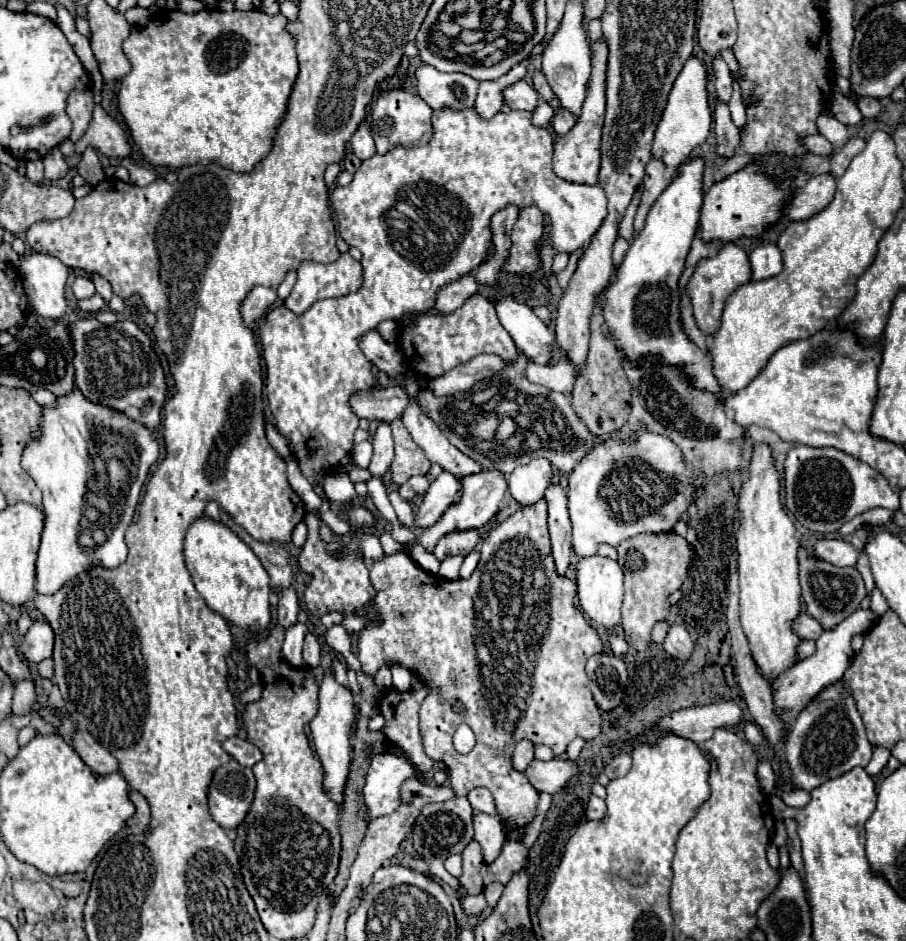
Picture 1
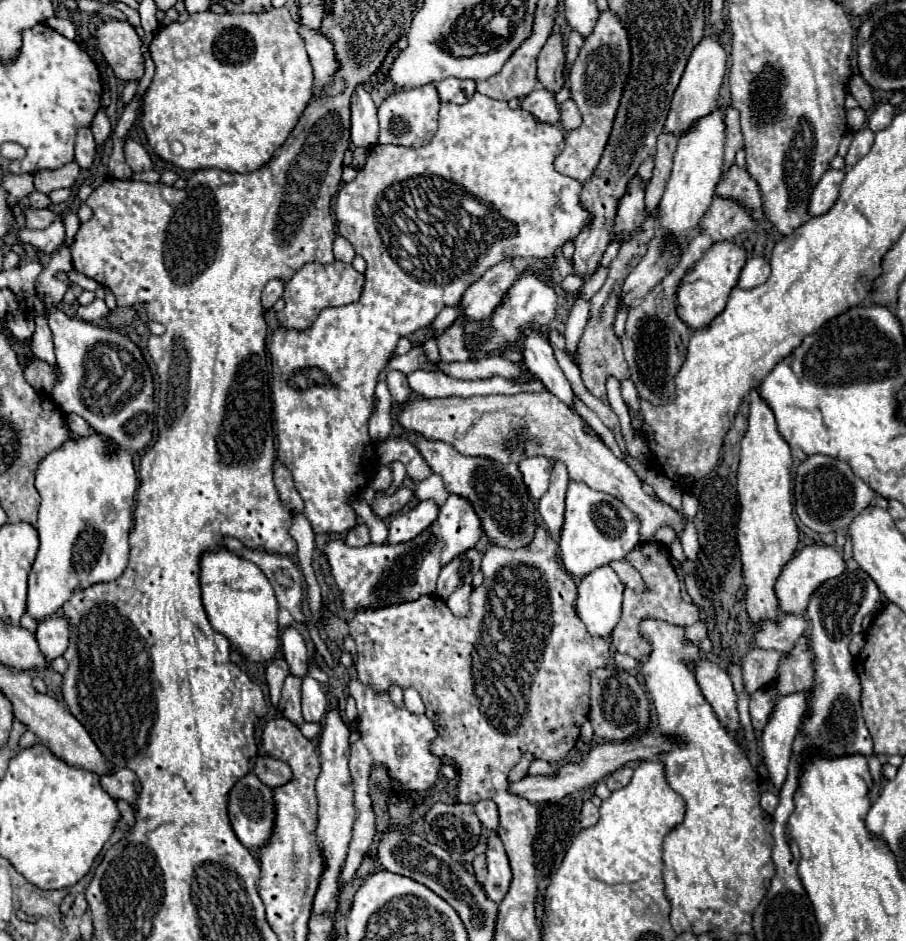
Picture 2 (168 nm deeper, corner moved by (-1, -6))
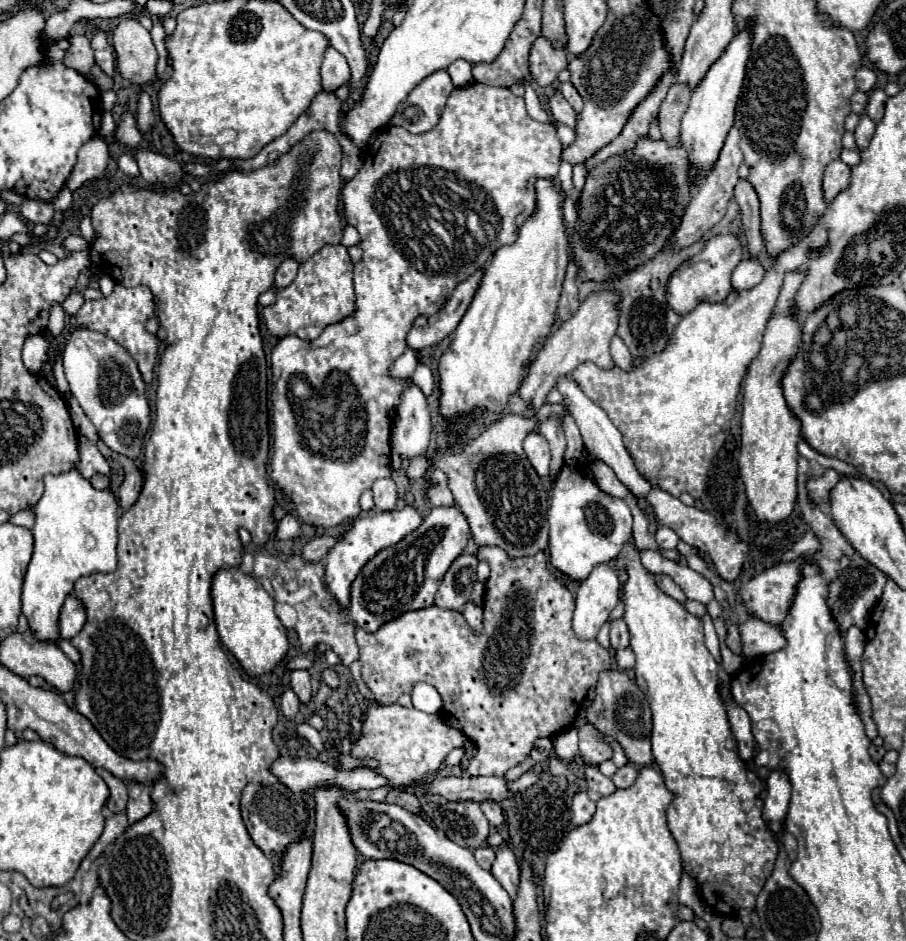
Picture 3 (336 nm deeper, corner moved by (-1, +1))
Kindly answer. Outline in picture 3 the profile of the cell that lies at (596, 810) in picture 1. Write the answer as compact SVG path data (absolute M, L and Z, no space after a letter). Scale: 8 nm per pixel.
M576 792L572 798L570 812L572 812L572 824L582 826L582 824L588 824L588 820L594 816L596 804L588 798L586 792Z

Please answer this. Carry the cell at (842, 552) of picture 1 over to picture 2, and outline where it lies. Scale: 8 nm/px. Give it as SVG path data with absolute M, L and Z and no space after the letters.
M808 545L804 547L780 573L776 581L776 597L780 601L780 609L784 613L806 613L806 605L814 589L824 583L826 579L838 577L846 571L846 561L842 559L842 553L828 545Z

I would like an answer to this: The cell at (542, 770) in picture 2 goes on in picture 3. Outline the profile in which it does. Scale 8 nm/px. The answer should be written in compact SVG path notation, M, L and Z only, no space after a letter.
M530 770L530 772L522 774L516 782L512 782L512 784L508 786L508 790L510 790L510 792L524 792L524 790L526 790L526 788L530 788L536 780L538 780L536 772L534 772L534 770Z

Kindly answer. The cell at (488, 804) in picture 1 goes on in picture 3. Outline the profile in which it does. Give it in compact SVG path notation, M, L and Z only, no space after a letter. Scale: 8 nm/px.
M482 802L482 812L486 814L490 826L494 828L500 828L504 824L504 812L502 812L502 806L498 802Z

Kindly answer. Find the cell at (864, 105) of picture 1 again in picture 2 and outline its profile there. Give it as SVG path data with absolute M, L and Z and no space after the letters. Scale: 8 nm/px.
M854 75L848 83L848 91L850 95L858 101L858 105L864 109L864 111L870 111L874 107L874 97L872 97L872 89L864 83L864 79L860 75Z

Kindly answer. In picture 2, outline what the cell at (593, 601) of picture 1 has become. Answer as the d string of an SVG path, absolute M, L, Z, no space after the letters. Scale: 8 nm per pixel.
M608 565L594 569L580 581L576 611L590 635L608 637L612 633L620 619L622 593L624 583Z

